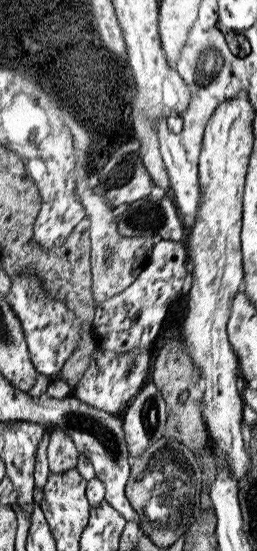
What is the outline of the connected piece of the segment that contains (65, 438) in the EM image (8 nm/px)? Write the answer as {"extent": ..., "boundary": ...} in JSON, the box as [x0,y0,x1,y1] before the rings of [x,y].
{"extent":[47,431,79,473],"boundary":[[[49,431],[49,441],[47,441],[47,463],[51,473],[65,473],[77,467],[79,453],[73,445],[71,435],[65,431]]]}

